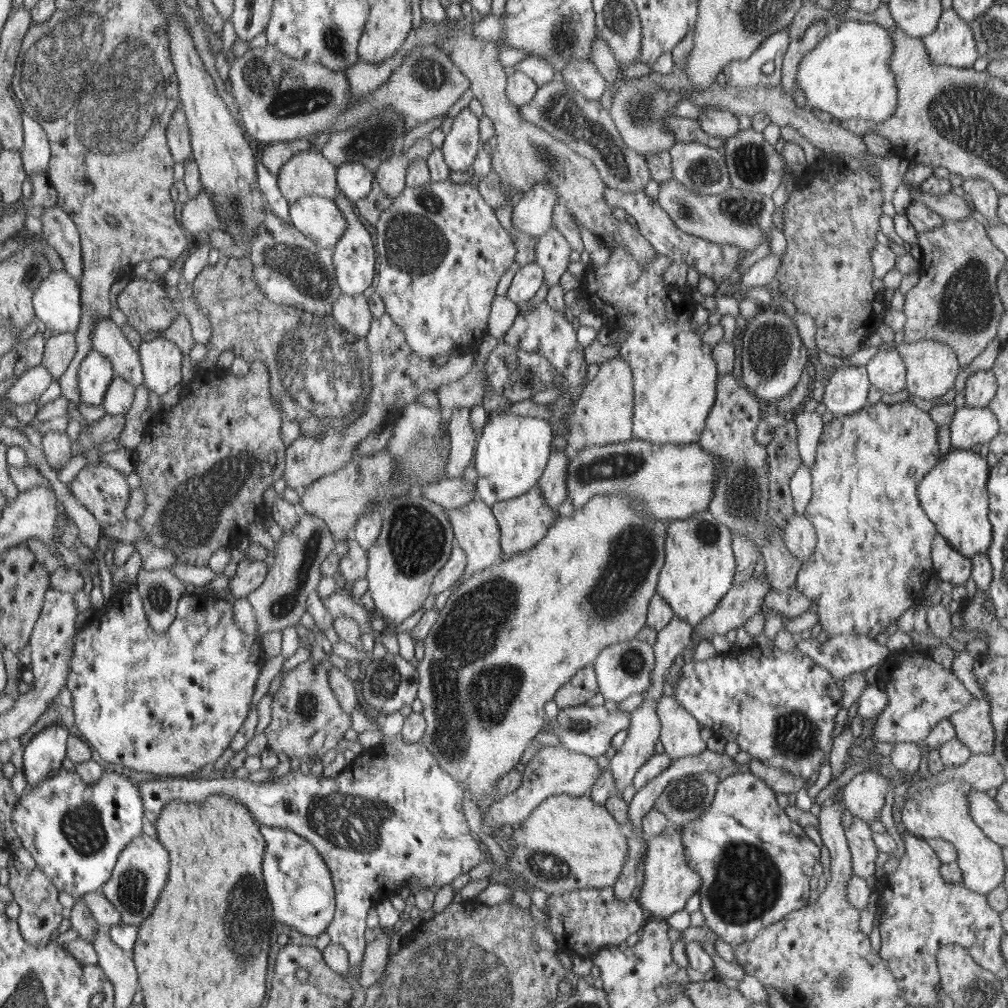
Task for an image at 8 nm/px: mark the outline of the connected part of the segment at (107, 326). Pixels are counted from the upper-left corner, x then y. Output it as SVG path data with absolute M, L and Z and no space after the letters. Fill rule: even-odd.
M101 318L97 322L91 341L92 350L109 360L116 375L129 381L134 388L144 382L139 352L110 318Z

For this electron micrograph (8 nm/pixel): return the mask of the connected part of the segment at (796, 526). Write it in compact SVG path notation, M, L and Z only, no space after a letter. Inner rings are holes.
M792 514L781 529L786 549L801 563L810 559L816 543L813 525L802 515Z

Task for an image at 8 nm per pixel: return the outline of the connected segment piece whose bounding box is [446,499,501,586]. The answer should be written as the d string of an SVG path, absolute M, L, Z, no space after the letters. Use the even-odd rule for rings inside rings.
M472 500L469 504L459 508L446 510L449 520L451 520L454 543L464 550L467 555L466 565L459 578L458 586L470 578L473 574L489 568L492 564L500 561L500 531L496 517L492 514L491 508L481 500Z

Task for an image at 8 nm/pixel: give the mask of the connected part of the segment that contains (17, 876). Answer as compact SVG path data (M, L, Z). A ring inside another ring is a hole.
M23 848L9 852L6 868L9 873L8 888L13 900L19 905L19 917L16 919L18 929L27 944L37 946L52 937L52 933L63 921L61 904L57 900L57 890L48 878L36 867L32 856Z

